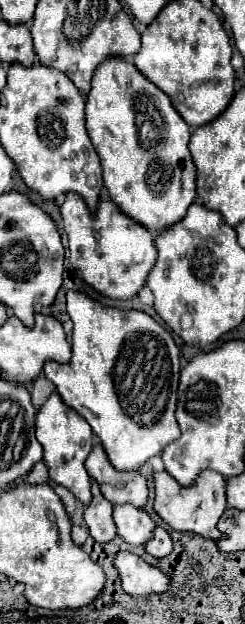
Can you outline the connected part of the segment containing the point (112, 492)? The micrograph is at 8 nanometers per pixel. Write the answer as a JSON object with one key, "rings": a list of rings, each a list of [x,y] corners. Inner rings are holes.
{"rings":[[[98,444],[92,448],[86,470],[92,480],[100,484],[100,490],[106,500],[116,504],[132,504],[144,508],[148,502],[148,482],[140,472],[118,472],[110,460],[106,460],[104,448]]]}

